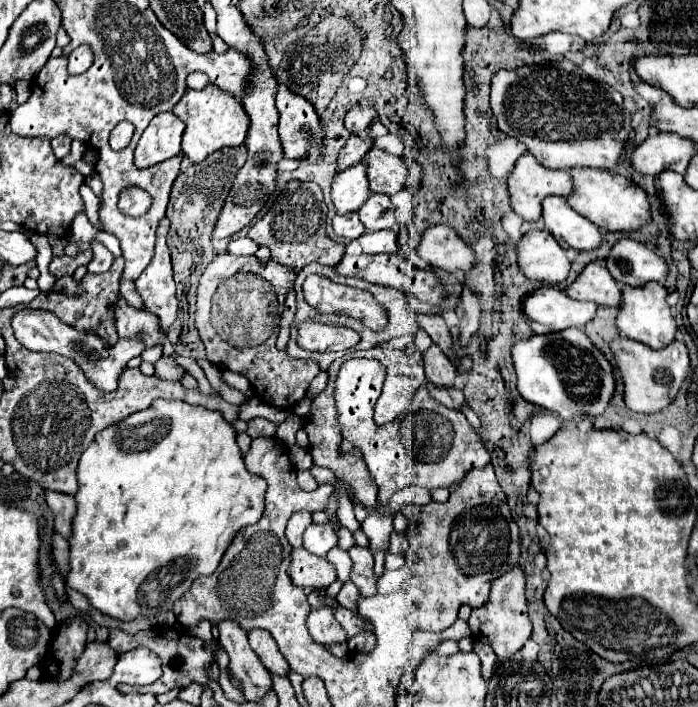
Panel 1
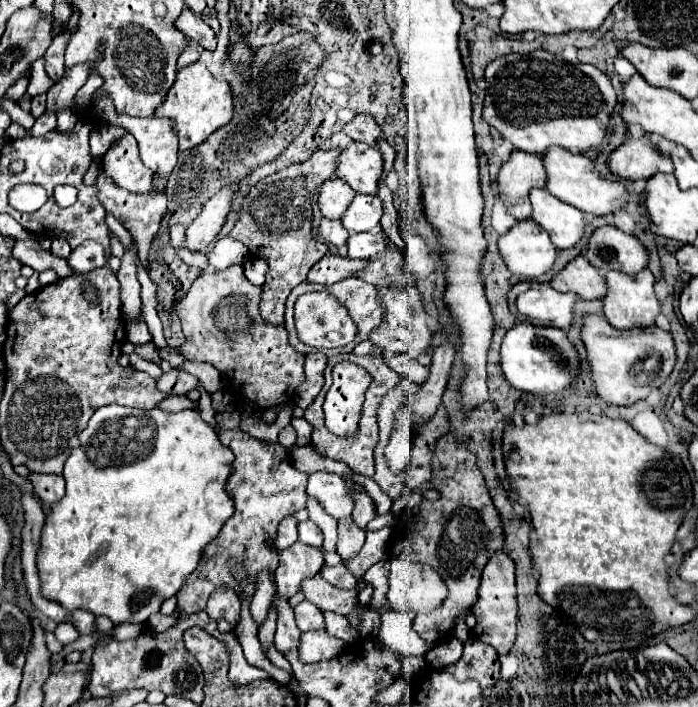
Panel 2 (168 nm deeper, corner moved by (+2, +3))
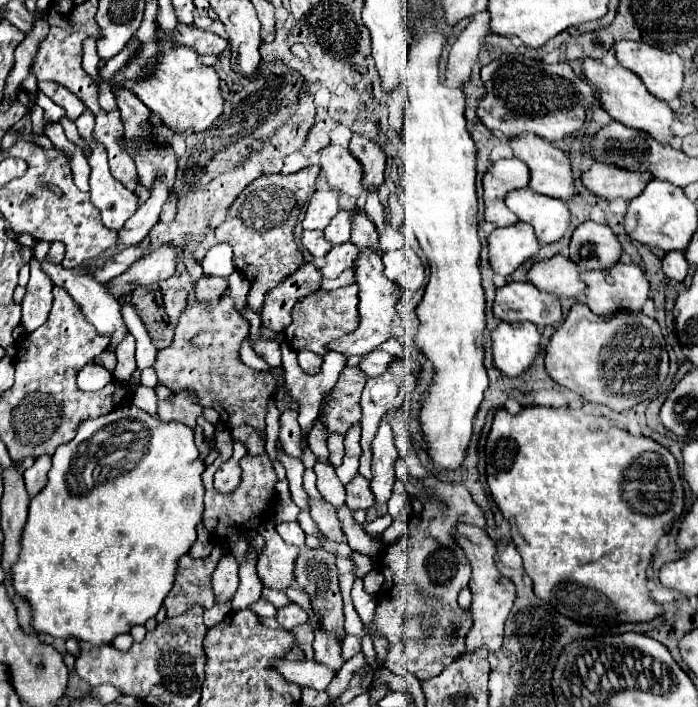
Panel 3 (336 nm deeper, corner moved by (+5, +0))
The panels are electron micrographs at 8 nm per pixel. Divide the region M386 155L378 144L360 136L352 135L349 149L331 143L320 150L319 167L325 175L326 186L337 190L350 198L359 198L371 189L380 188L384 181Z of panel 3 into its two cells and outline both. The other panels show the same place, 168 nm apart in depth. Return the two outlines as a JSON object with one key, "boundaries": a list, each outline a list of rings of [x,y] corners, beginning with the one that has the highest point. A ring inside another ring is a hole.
{"boundaries":[[[[353,134],[349,150],[354,159],[362,165],[362,185],[365,190],[380,188],[386,165],[386,155],[381,147],[364,136]]],[[[331,143],[320,150],[319,167],[325,175],[326,186],[350,198],[364,194],[362,165],[350,154],[350,150]]]]}

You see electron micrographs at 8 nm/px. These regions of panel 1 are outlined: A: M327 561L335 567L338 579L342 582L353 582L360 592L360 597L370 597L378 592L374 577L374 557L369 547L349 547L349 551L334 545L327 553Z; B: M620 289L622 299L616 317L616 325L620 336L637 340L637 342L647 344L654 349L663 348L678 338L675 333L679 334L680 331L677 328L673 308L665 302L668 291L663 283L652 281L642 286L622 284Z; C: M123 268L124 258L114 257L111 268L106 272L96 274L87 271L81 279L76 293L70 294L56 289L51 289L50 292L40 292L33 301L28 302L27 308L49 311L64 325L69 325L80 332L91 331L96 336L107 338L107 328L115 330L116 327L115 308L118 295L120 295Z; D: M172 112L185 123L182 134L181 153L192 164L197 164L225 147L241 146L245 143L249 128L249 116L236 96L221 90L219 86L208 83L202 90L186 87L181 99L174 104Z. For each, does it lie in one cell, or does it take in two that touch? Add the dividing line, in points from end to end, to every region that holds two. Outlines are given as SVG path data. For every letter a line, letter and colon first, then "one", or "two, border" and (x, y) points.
A: two, border (348, 551), (347, 553), (351, 560), (350, 581)
B: one
C: one
D: one

